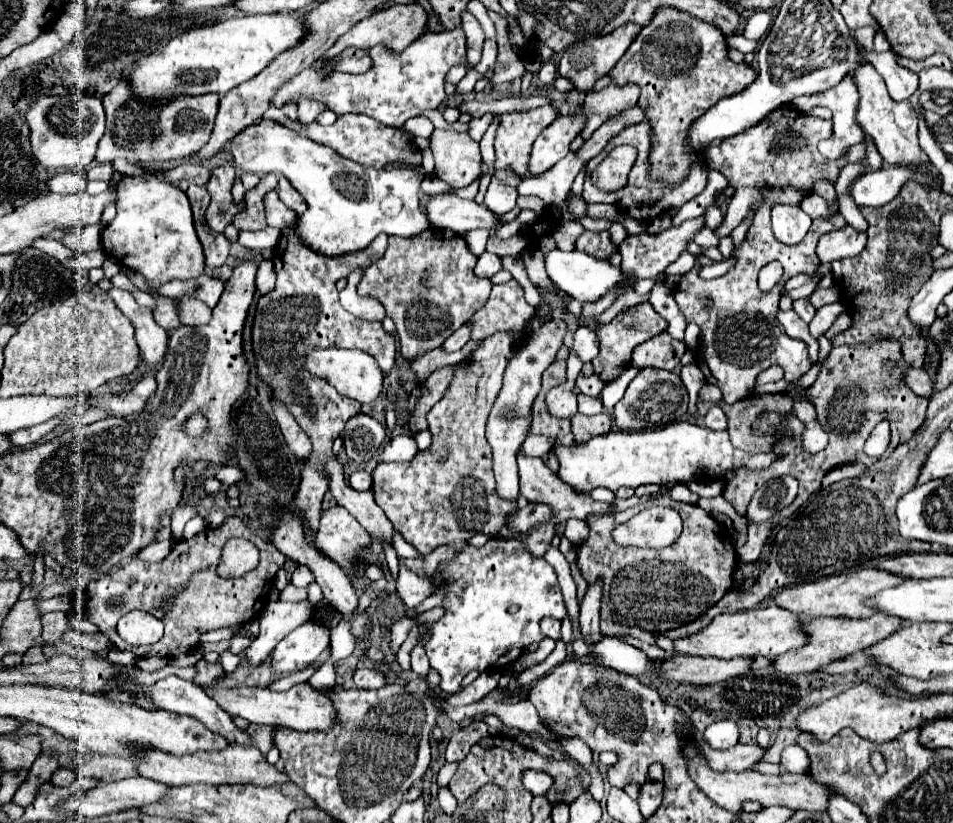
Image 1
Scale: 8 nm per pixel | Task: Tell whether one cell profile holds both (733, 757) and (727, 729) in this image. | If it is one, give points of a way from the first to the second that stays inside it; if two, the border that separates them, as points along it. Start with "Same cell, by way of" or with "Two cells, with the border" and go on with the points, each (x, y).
Two cells, with the border (701, 734), (706, 745), (709, 745), (710, 749), (713, 750), (726, 750), (739, 743)

